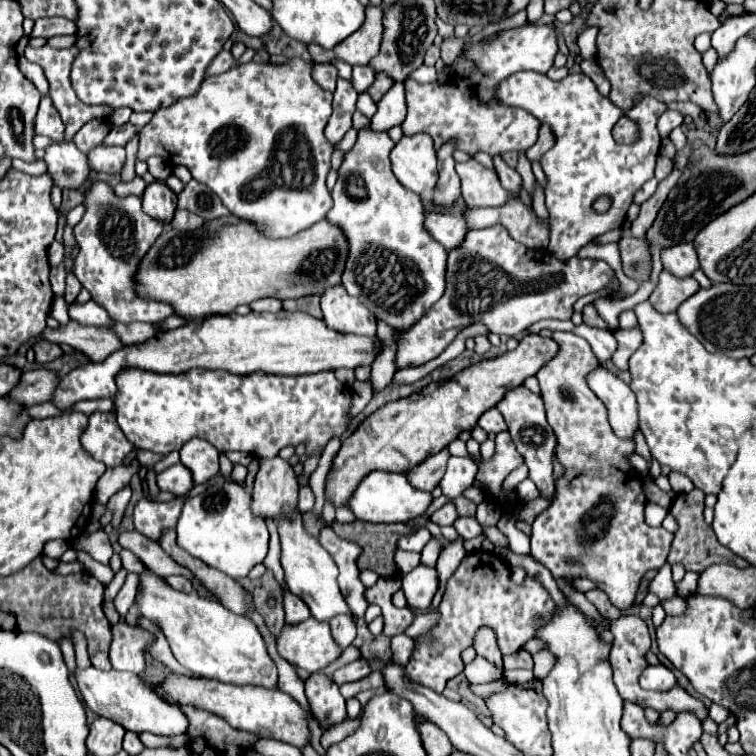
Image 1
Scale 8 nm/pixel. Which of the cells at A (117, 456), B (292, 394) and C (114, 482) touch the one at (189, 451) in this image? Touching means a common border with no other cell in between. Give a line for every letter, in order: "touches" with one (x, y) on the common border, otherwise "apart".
A: apart
B: touches (202, 439)
C: apart

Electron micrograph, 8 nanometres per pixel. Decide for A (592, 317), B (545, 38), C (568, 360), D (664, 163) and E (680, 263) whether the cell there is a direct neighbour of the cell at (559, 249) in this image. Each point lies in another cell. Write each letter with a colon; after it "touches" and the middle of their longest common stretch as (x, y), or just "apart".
A: apart
B: touches (517, 105)
C: apart
D: touches (655, 165)
E: apart

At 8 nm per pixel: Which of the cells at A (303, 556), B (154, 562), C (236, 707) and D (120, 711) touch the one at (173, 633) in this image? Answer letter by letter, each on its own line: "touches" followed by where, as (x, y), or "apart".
A: apart
B: touches (155, 573)
C: touches (237, 684)
D: apart

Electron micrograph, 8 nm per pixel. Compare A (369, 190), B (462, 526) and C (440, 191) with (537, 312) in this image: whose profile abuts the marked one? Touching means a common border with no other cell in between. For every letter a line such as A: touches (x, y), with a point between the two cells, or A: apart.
A: touches (438, 300)
B: apart
C: apart

